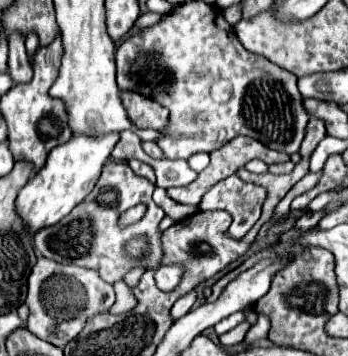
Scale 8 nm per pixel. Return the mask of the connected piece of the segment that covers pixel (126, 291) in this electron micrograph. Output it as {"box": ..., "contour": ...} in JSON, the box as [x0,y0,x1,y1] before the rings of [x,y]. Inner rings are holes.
{"box":[110,281,137,315],"contour":[[[118,281],[118,283],[114,285],[114,289],[116,289],[116,302],[112,305],[110,313],[120,315],[120,313],[128,313],[130,309],[134,309],[137,304],[137,299],[134,299],[132,289],[130,289],[124,281]],[[126,305],[132,305],[132,307],[126,307]]]}

